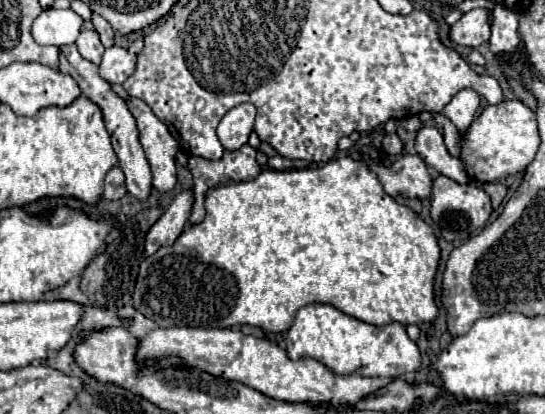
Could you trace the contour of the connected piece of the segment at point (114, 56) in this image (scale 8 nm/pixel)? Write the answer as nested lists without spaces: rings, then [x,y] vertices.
[[[111,46],[103,54],[99,74],[109,84],[123,84],[135,72],[135,56],[121,46]]]

